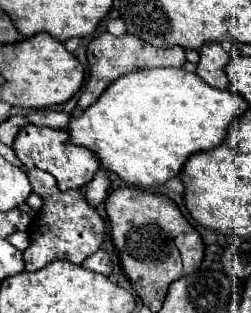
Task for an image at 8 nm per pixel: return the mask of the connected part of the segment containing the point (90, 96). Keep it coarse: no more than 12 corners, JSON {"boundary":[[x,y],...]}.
{"boundary":[[102,33],[88,45],[90,77],[78,111],[118,77],[182,67],[182,47],[156,49],[132,35]]}

